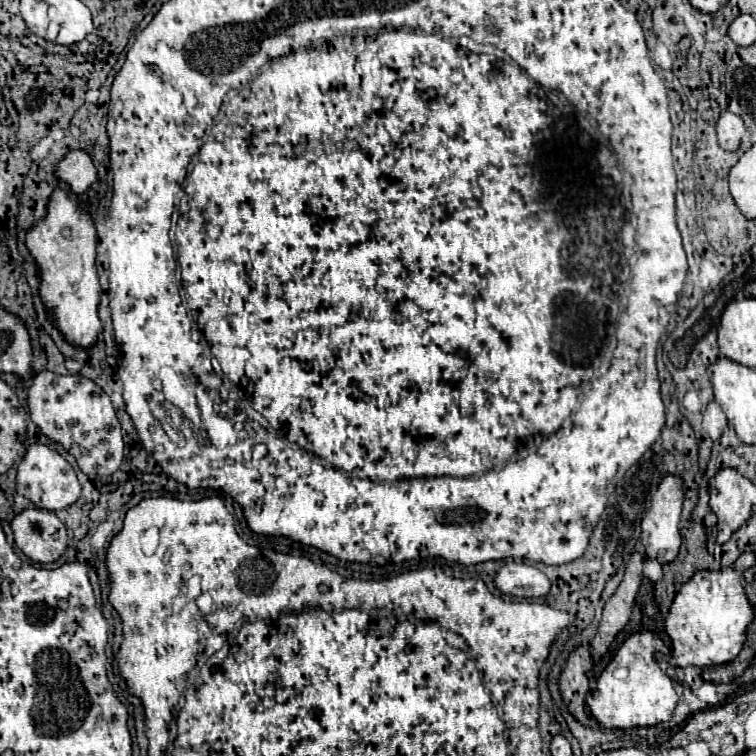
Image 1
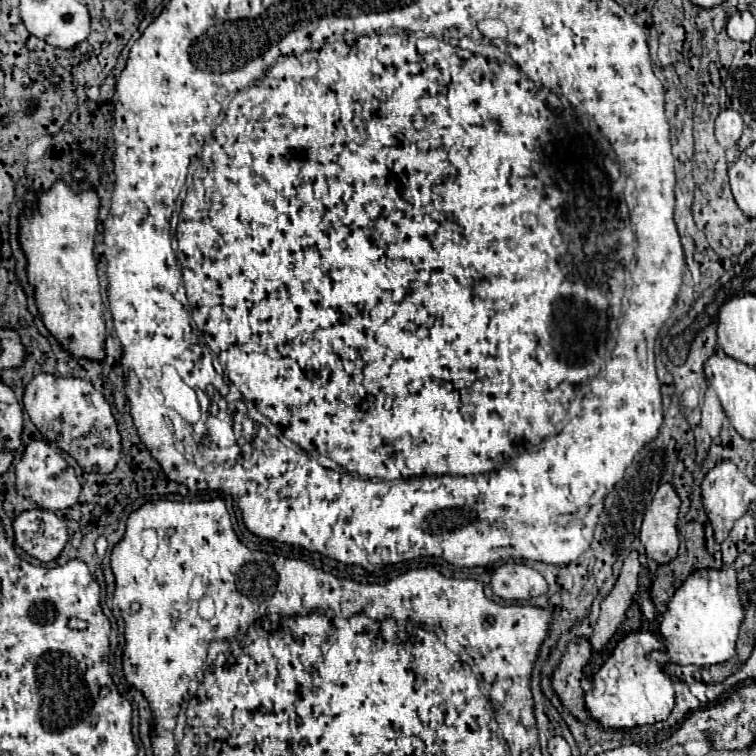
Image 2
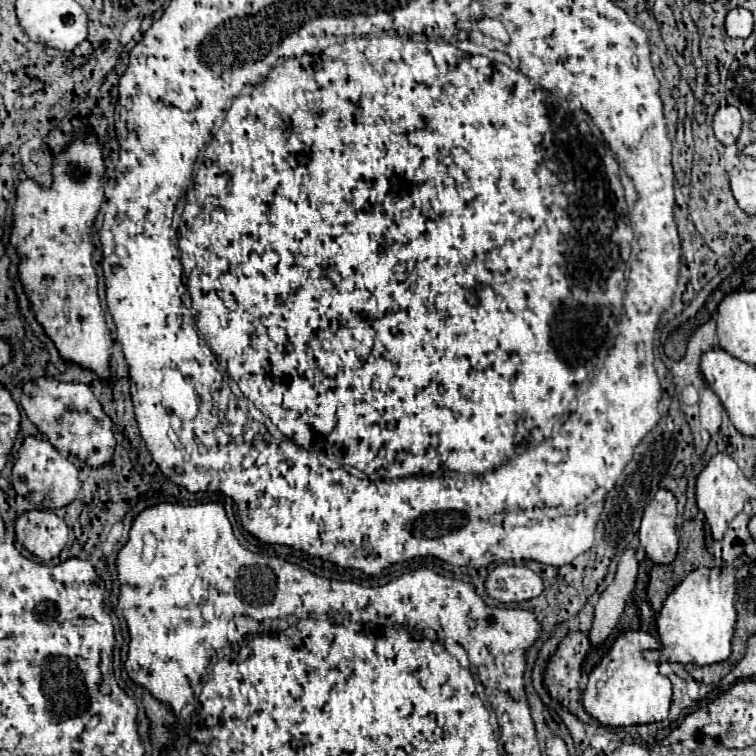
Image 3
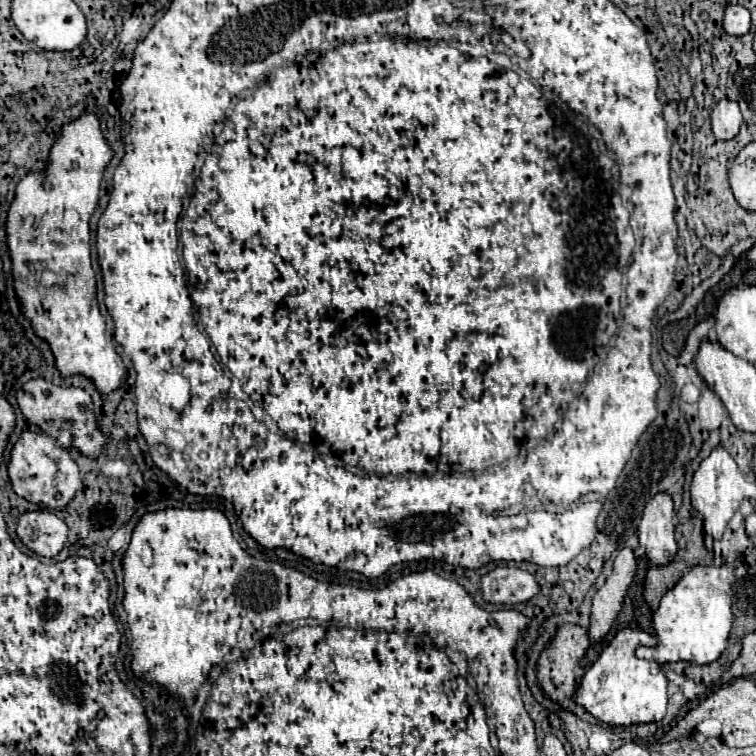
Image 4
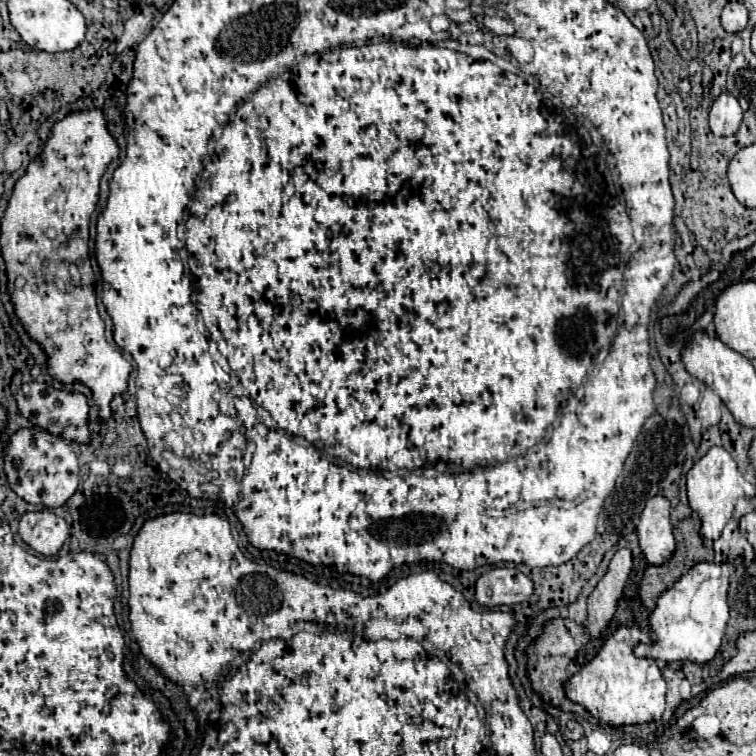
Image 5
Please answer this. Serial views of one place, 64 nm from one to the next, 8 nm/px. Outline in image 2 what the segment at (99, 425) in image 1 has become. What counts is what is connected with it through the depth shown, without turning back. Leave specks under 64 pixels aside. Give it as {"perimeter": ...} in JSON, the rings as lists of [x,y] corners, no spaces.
{"perimeter":[[[38,374],[34,376],[34,380],[26,386],[24,390],[24,408],[28,412],[28,416],[32,418],[34,426],[50,440],[56,442],[60,450],[68,452],[78,466],[84,472],[94,472],[94,474],[108,474],[116,468],[116,462],[120,460],[120,434],[116,428],[116,420],[112,416],[110,404],[106,402],[106,398],[102,396],[102,392],[98,392],[90,382],[80,380],[80,378],[58,378],[52,374]]]}

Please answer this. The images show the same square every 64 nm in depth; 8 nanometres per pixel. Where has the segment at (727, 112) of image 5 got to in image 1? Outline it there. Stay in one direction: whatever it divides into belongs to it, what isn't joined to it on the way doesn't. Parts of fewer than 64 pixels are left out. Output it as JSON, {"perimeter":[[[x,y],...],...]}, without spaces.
{"perimeter":[[[722,112],[718,120],[718,144],[724,150],[736,150],[740,146],[740,140],[746,132],[742,118],[732,114],[732,112]]]}

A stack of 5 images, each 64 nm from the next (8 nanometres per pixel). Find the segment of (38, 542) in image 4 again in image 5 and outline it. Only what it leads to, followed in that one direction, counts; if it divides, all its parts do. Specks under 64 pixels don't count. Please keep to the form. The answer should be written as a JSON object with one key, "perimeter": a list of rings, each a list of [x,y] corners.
{"perimeter":[[[52,510],[26,512],[18,526],[20,538],[42,556],[56,556],[68,538],[68,524]]]}

